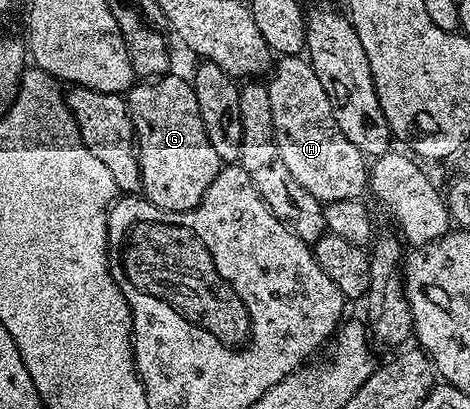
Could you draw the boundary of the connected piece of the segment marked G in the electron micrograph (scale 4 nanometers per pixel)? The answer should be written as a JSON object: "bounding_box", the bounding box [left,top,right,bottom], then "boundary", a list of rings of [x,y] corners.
{"bounding_box":[126,76,222,213],"boundary":[[[172,76],[133,84],[126,93],[126,102],[136,132],[144,200],[163,213],[185,213],[198,207],[206,187],[219,175],[222,162],[210,147],[210,139],[206,139],[191,80]]]}

